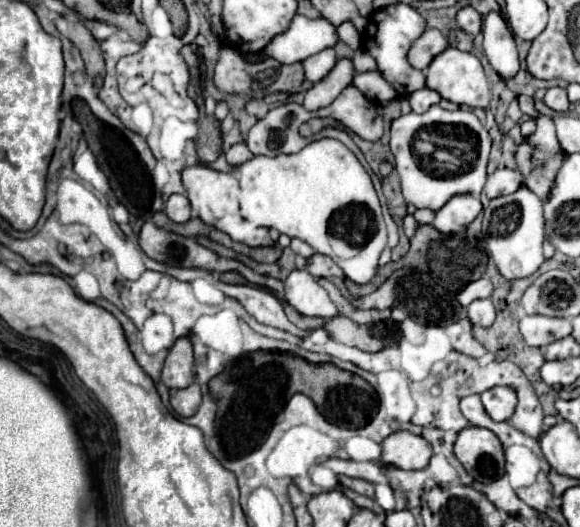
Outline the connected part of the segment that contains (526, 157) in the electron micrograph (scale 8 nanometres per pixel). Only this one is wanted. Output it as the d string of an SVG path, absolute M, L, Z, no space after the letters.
M519 95L519 107L523 109L525 115L535 115L535 121L537 121L537 131L533 135L529 135L527 139L523 139L523 143L517 147L517 153L515 153L515 159L517 159L517 171L523 175L523 183L535 193L539 195L541 199L545 199L551 191L551 185L553 185L553 179L563 163L563 149L559 147L559 141L555 137L555 123L551 117L539 113L535 107L533 107L533 97L529 95Z

